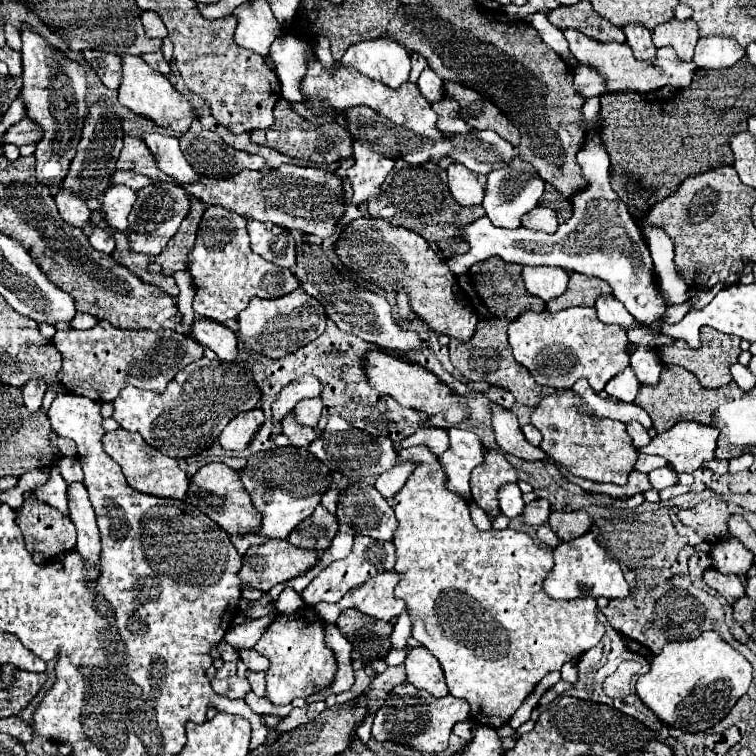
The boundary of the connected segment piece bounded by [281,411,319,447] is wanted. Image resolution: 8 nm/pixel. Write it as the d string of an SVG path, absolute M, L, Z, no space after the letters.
M293 411L287 413L287 417L283 417L281 425L283 425L283 435L287 435L289 441L291 441L291 445L295 445L295 447L307 447L319 435L317 429L305 427L305 425L297 423Z

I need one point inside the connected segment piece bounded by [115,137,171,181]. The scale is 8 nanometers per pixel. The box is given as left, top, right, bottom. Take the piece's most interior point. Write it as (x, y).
(135, 156)

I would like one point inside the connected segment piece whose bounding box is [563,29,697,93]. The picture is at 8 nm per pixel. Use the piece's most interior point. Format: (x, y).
(616, 61)

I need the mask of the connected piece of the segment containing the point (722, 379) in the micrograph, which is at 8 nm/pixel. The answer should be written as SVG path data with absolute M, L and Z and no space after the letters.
M704 326L700 329L701 349L691 349L689 345L683 340L676 340L671 345L661 345L661 347L655 347L659 359L667 365L679 365L679 367L685 367L687 371L691 371L703 387L707 389L715 389L715 387L723 387L727 383L733 381L731 377L731 371L729 367L733 363L737 363L739 355L741 355L741 349L739 349L739 343L741 339L739 337L727 337L725 333L719 333L715 329Z

